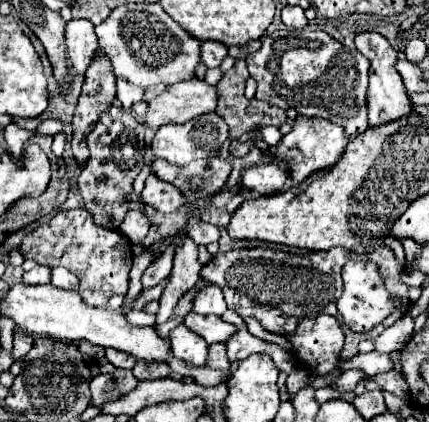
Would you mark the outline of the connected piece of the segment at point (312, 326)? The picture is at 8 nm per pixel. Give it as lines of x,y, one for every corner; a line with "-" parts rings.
329,314
301,320
295,336
289,340
297,350
297,358
305,362
311,374
325,374
333,368
353,368
351,360
339,360
343,348
343,326

